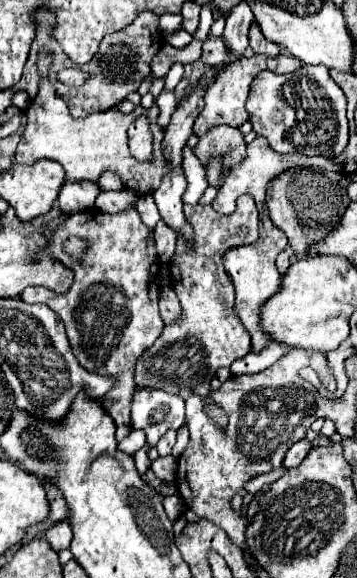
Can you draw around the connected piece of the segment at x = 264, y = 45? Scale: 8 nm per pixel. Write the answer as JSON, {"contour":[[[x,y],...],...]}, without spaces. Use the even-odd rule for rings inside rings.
{"contour":[[[254,21],[252,27],[250,27],[250,47],[252,47],[256,53],[264,53],[264,55],[270,55],[270,57],[280,55],[280,45],[268,41],[268,39],[262,35],[262,31],[260,31],[260,27],[256,25],[256,21]]]}

